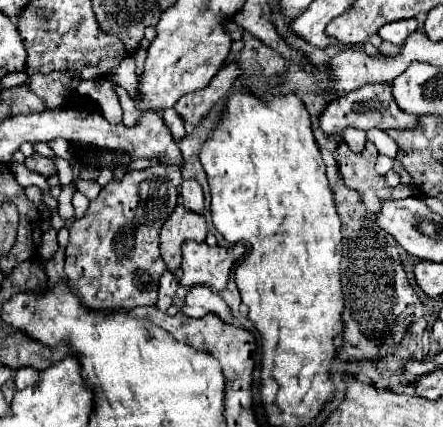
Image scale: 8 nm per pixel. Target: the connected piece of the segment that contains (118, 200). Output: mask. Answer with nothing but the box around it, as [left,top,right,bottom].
[65,165,177,309]

